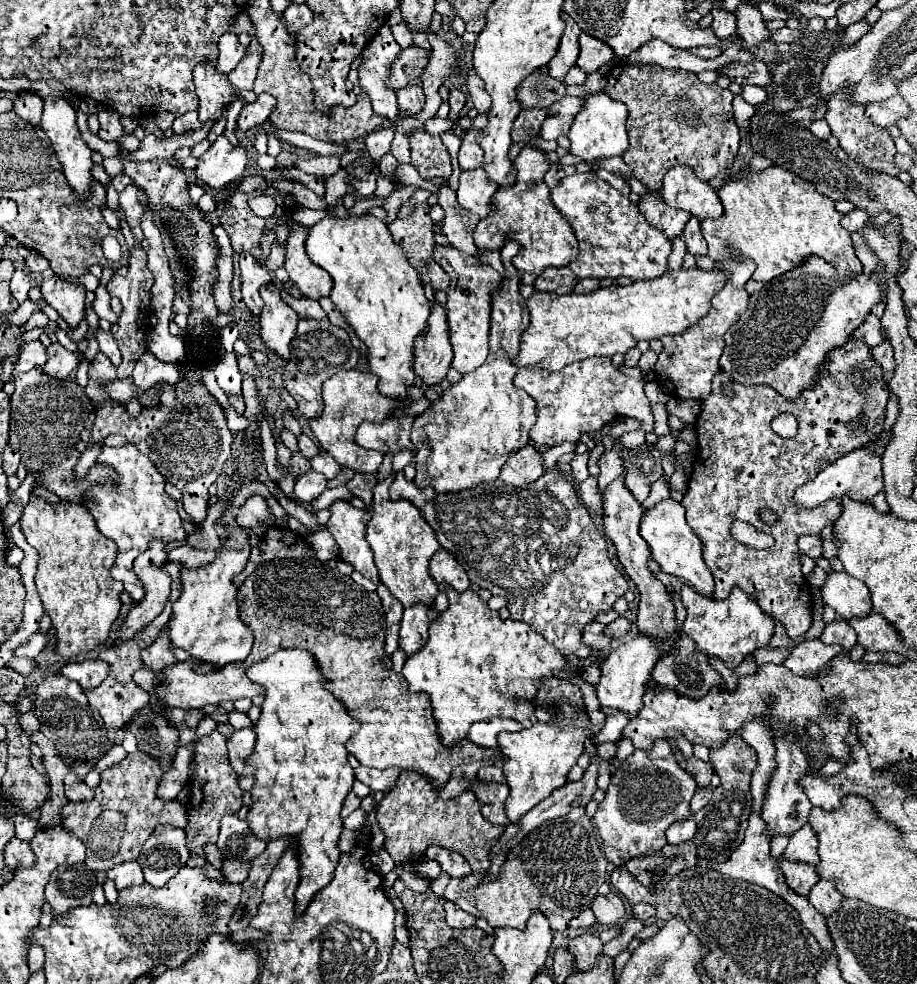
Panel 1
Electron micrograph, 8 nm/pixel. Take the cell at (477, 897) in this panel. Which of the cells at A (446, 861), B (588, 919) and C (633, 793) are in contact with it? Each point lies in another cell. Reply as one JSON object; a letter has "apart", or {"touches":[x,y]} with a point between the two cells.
{"A":{"touches":[461,876]},"B":{"touches":[576,916]},"C":{"touches":[604,855]}}

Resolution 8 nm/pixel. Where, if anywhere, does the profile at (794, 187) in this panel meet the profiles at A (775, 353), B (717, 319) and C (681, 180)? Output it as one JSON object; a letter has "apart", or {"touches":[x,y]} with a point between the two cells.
{"A":{"touches":[820,258]},"B":{"touches":[747,258]},"C":{"touches":[722,208]}}

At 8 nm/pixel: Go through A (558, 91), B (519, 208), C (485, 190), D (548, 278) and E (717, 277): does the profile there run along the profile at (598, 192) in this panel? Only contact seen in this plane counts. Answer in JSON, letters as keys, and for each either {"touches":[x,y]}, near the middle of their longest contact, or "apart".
{"A":"apart","B":{"touches":[568,224]},"C":"apart","D":{"touches":[573,272]},"E":{"touches":[651,278]}}

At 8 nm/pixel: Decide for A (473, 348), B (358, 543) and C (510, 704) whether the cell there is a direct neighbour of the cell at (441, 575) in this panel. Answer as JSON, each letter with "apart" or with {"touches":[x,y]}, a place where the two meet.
{"A":"apart","B":"apart","C":{"touches":[454,589]}}

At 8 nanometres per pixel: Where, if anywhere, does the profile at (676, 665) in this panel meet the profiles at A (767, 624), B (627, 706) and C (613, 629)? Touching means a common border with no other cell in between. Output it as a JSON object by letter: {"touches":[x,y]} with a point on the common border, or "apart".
{"A":{"touches":[694,644]},"B":{"touches":[653,667]},"C":"apart"}

